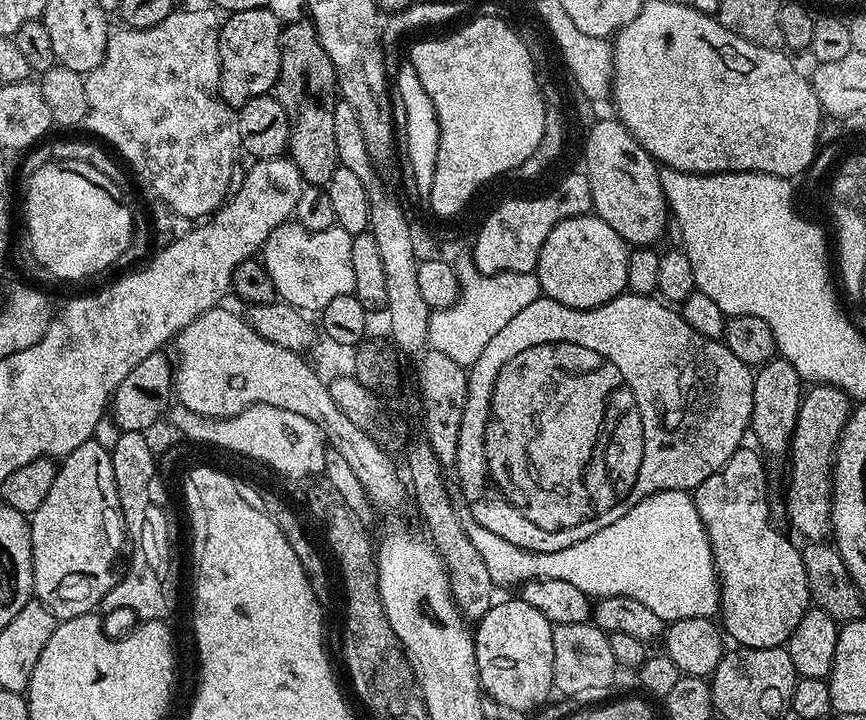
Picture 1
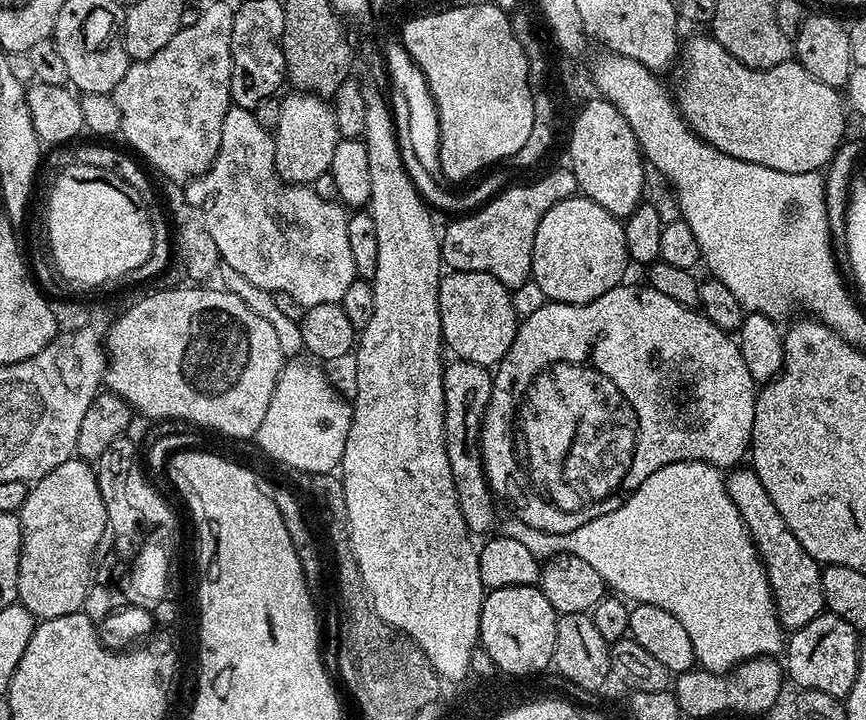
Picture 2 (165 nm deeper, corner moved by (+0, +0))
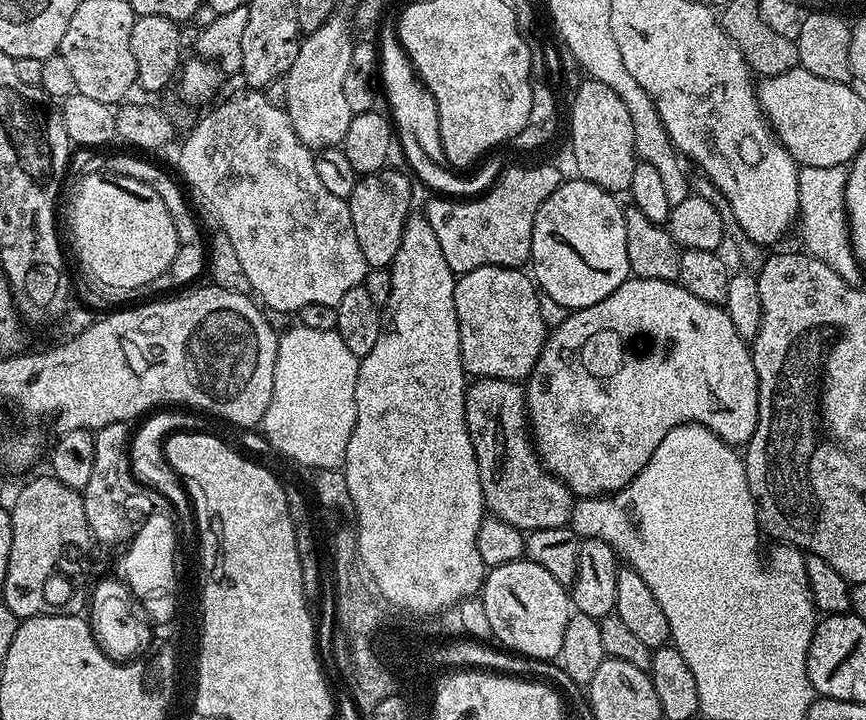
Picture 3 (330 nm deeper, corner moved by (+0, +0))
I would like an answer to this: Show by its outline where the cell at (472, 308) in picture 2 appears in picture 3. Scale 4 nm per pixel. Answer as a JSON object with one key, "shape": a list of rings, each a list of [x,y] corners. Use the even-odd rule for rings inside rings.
{"shape":[[[482,266],[478,270],[463,273],[457,279],[454,290],[454,310],[458,314],[462,366],[469,377],[520,382],[531,374],[542,354],[544,342],[548,339],[550,331],[542,322],[542,310],[538,310],[539,296],[533,277],[520,268]]]}

